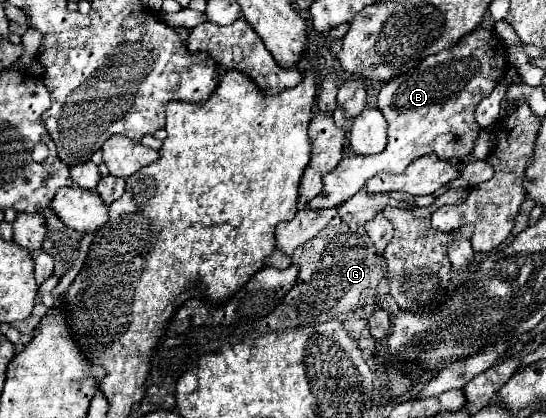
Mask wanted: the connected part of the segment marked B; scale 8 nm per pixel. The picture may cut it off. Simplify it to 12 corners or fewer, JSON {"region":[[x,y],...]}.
{"region":[[475,29],[383,83],[379,155],[343,157],[311,211],[417,157],[471,155],[505,45]]}

